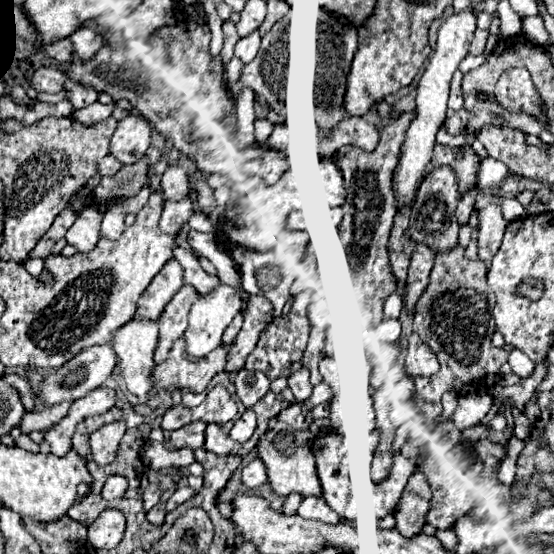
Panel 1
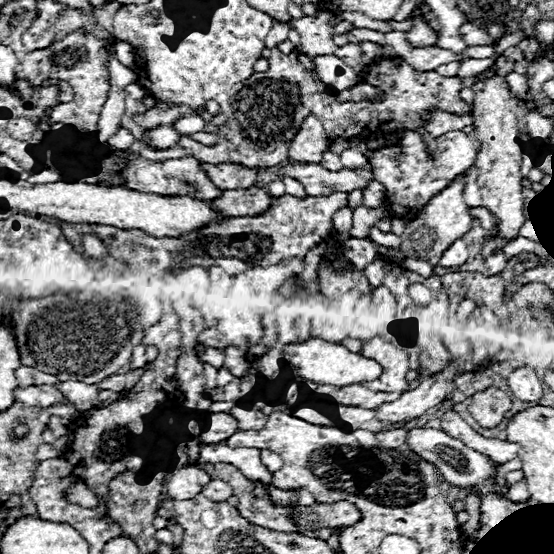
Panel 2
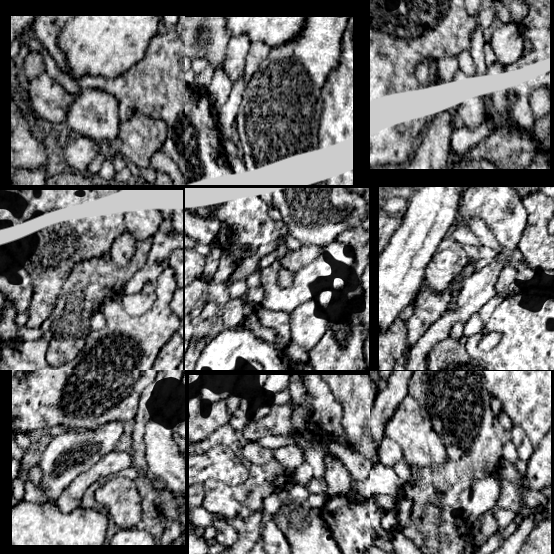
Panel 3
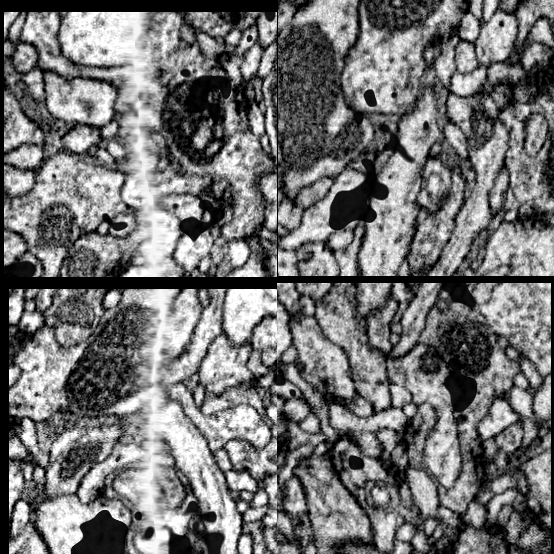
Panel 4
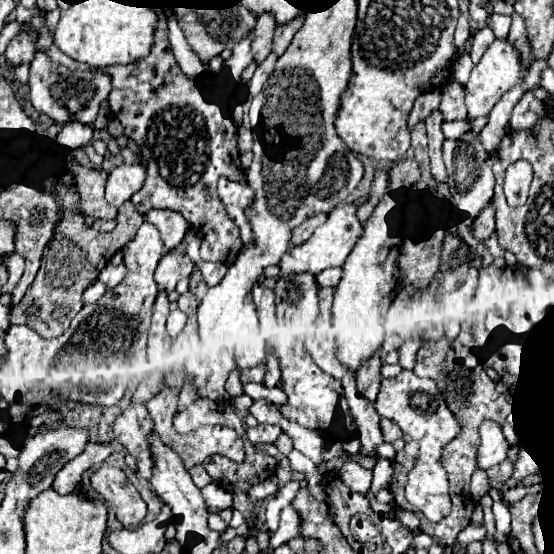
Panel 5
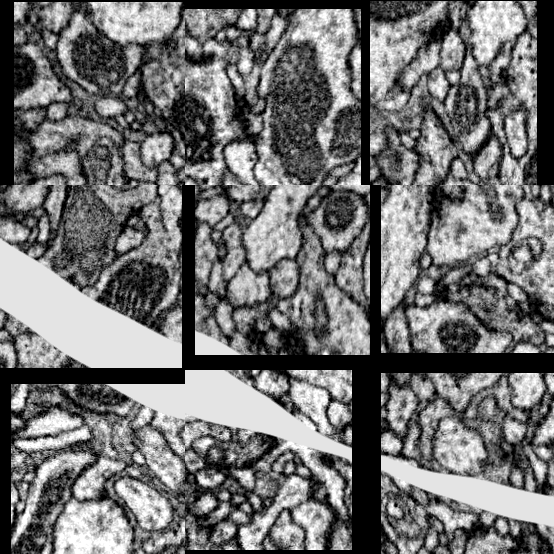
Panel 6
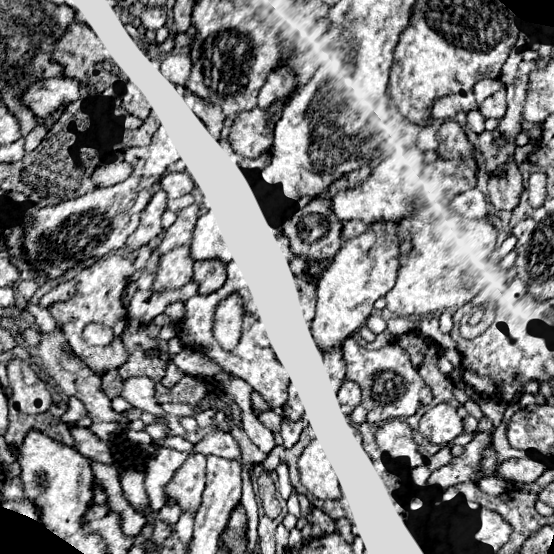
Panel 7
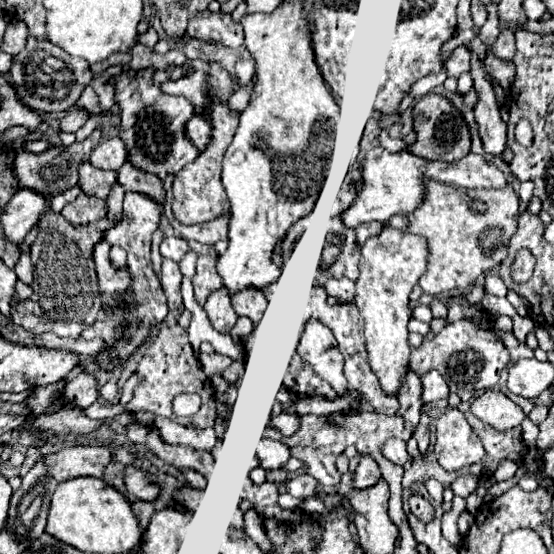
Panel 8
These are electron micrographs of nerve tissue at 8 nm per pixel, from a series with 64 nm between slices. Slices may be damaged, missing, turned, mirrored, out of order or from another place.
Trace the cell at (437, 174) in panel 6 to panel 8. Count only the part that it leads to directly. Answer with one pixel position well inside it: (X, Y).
(443, 135)

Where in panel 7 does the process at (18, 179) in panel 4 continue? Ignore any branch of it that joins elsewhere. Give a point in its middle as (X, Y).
(60, 168)

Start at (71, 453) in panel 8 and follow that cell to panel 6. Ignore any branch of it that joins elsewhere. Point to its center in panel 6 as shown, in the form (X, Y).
(90, 486)

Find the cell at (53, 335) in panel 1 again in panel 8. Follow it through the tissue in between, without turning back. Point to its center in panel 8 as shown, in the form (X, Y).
(122, 333)

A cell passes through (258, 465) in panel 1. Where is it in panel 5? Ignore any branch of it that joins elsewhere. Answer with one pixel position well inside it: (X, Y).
(289, 525)

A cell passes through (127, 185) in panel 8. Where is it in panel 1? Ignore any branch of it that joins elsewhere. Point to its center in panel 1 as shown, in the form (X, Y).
(175, 186)

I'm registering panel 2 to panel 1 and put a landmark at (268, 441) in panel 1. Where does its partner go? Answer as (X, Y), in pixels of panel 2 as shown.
(423, 260)

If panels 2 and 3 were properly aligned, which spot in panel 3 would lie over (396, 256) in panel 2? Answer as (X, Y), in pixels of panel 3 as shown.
(292, 484)

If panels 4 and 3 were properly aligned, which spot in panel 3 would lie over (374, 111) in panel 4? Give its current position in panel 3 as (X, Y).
(374, 163)

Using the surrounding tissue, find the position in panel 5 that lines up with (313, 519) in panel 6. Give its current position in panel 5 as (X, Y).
(314, 549)

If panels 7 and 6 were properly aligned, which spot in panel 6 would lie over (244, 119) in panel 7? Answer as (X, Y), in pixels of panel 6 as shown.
(217, 176)

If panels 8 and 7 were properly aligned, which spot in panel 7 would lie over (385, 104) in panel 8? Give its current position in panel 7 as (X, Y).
(413, 105)

